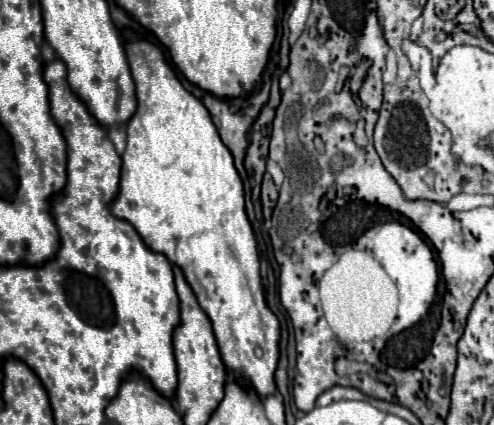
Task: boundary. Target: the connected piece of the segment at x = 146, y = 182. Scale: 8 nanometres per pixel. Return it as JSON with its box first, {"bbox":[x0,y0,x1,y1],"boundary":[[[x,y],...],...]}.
{"bbox":[110,30,280,398],"boundary":[[[122,30],[122,38],[136,84],[138,106],[132,118],[126,122],[128,146],[122,154],[118,194],[110,204],[110,210],[114,216],[130,222],[152,252],[164,254],[172,264],[182,268],[190,288],[198,298],[198,304],[214,326],[226,368],[230,372],[240,372],[240,380],[252,386],[258,396],[264,398],[274,394],[280,322],[268,310],[264,300],[256,238],[244,212],[244,188],[234,168],[232,154],[222,144],[208,110],[182,86],[166,62],[164,52],[156,44],[136,36],[132,30]]]}

